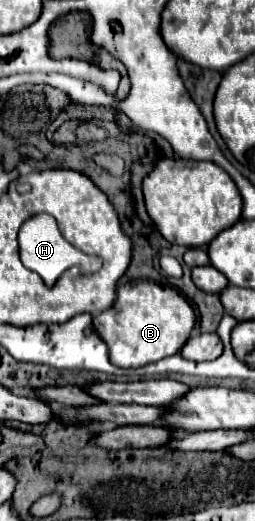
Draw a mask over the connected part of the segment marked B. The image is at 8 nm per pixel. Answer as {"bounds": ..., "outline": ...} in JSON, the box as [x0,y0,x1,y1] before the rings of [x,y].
{"bounds":[94,280,194,368],"outline":[[[130,280],[122,284],[112,308],[94,316],[94,328],[108,346],[110,362],[118,368],[138,368],[178,354],[194,322],[192,306],[176,288],[160,286],[150,280]]]}

